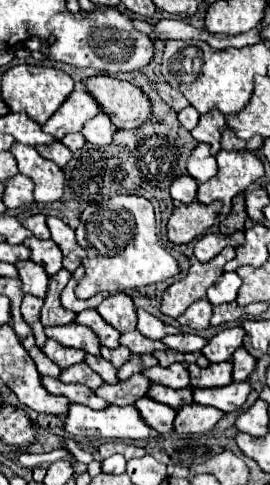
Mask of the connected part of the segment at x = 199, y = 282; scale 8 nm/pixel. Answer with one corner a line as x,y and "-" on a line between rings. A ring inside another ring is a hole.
227,246
219,256
215,256
207,264
193,262
187,276
183,280
177,280
163,292
161,300
161,312
167,316
181,316
195,300
203,298
207,288
223,274
223,266
235,256
235,248

